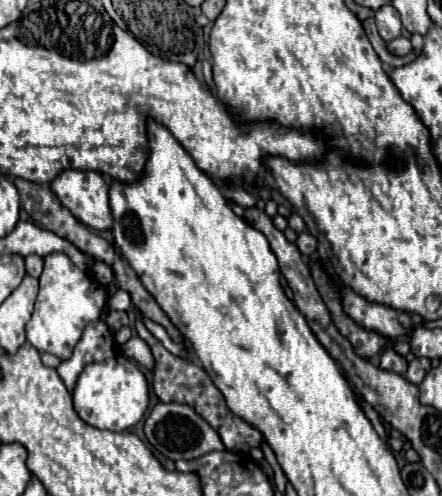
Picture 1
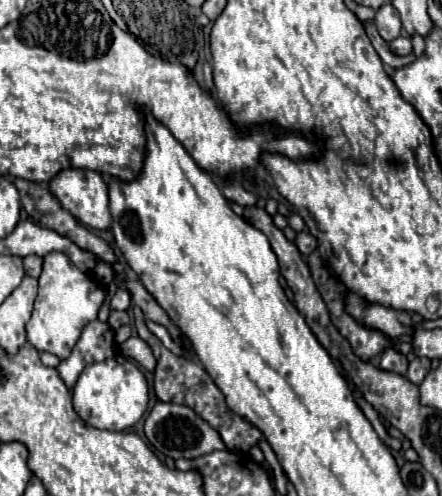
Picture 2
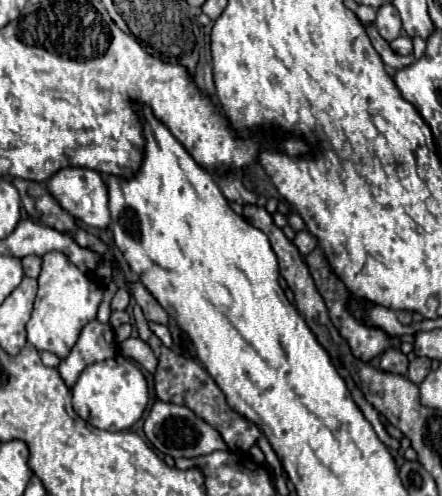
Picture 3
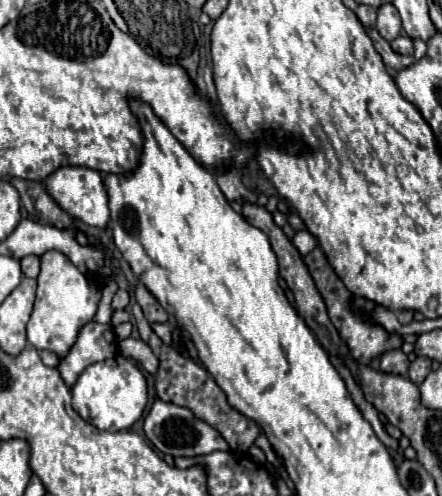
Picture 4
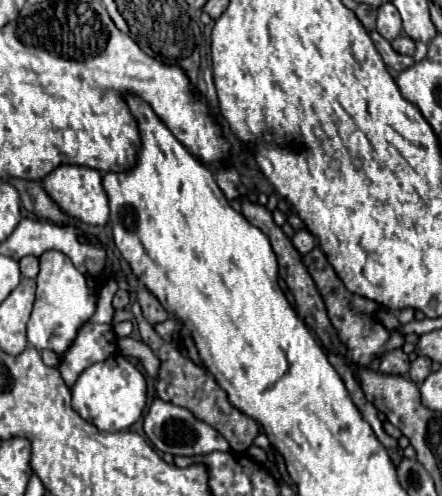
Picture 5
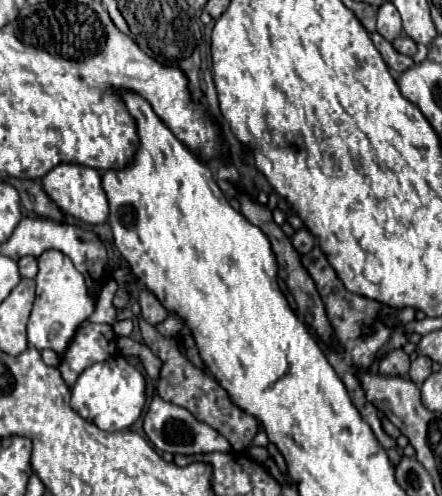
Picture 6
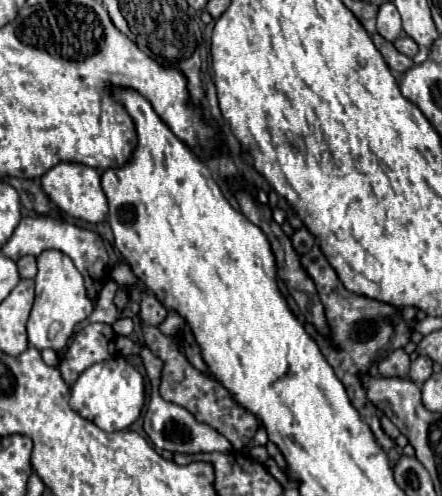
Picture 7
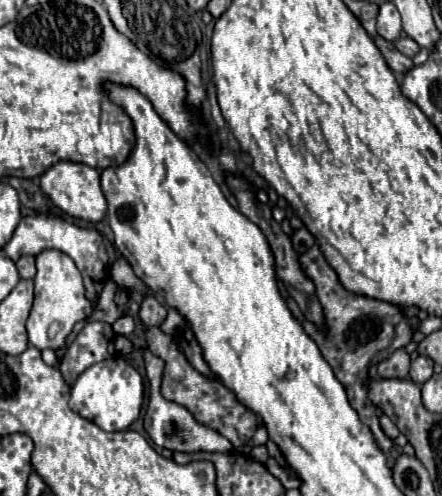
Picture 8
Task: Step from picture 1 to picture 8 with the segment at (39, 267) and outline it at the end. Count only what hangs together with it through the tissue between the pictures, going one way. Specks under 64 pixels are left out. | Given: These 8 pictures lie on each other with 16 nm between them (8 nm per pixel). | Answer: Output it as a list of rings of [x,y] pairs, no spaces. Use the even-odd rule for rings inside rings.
[[[22,256],[18,262],[18,272],[20,278],[34,278],[36,276],[36,258],[34,256]]]

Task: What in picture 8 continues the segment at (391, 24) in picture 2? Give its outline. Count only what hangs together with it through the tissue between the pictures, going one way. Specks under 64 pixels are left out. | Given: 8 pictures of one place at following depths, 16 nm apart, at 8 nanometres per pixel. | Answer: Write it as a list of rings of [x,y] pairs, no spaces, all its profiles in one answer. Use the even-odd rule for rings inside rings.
[[[384,2],[378,12],[378,34],[388,42],[394,42],[402,34],[402,22],[396,6],[392,2]]]

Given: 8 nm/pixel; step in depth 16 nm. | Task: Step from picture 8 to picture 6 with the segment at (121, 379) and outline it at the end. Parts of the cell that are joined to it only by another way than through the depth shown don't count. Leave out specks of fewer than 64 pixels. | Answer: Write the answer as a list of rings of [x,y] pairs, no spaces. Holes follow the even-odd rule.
[[[118,354],[104,362],[92,364],[78,376],[72,388],[70,404],[84,420],[96,424],[100,430],[118,432],[130,428],[140,418],[146,404],[146,382],[144,376],[124,356]]]

